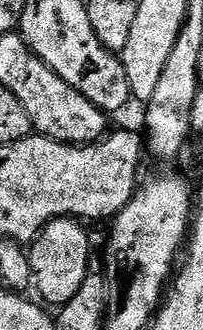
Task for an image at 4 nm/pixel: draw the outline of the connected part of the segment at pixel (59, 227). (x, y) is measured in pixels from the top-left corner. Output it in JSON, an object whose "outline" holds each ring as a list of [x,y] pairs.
{"outline":[[[73,217],[53,219],[29,244],[28,254],[34,274],[32,283],[35,288],[38,286],[37,298],[51,308],[60,309],[72,301],[72,297],[80,293],[80,285],[84,285],[87,275],[91,274],[90,235],[82,227],[85,226]]]}

